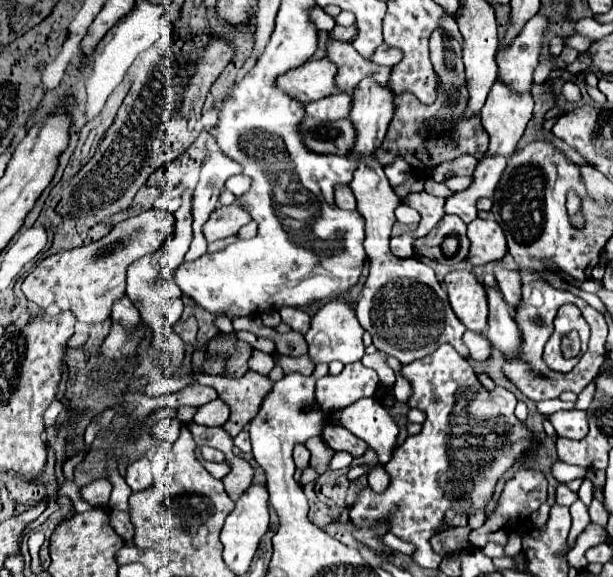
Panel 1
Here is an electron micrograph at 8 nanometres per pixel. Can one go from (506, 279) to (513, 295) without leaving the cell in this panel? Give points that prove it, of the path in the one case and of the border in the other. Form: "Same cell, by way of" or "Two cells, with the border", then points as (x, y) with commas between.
Same cell, by way of (507, 288)

